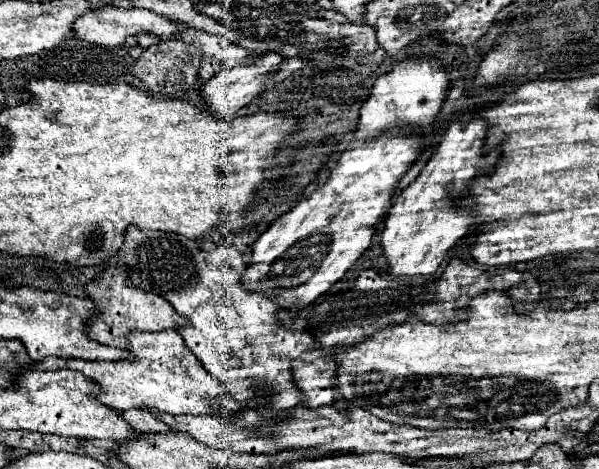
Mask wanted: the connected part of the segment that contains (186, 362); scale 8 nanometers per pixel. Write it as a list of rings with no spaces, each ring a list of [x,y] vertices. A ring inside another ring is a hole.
[[[176,330],[164,332],[132,332],[128,336],[126,350],[134,360],[64,360],[64,358],[44,358],[32,362],[30,370],[60,370],[70,368],[86,374],[90,382],[100,386],[98,400],[114,410],[128,410],[138,406],[152,406],[168,414],[214,414],[208,404],[210,398],[222,394],[222,384],[206,372],[200,360],[186,348],[184,338]]]

